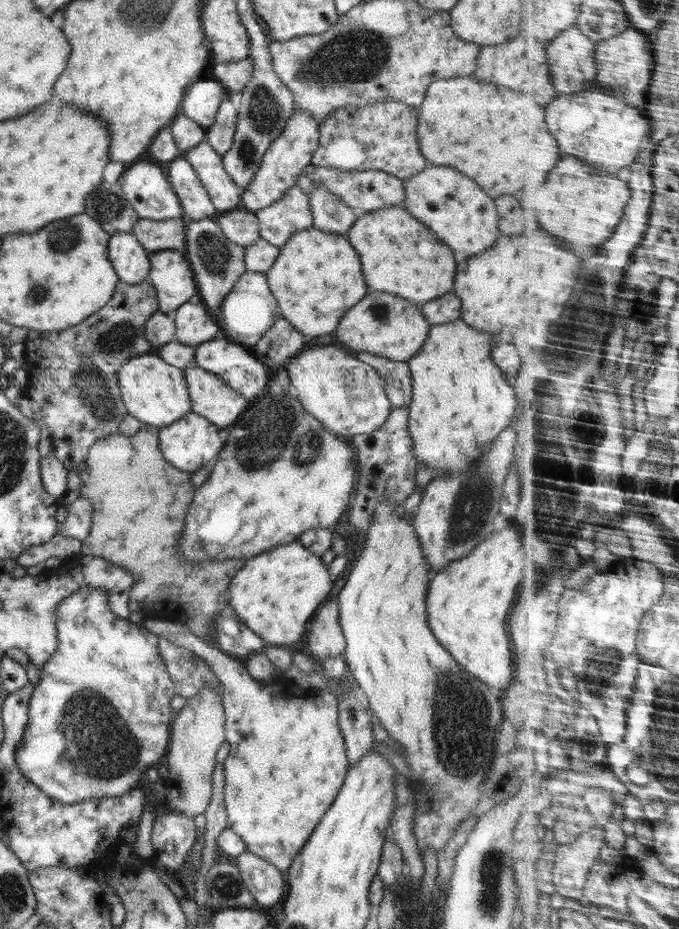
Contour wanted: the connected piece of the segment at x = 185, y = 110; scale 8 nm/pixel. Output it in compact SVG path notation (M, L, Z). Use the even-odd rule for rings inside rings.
M201 78L185 90L180 114L207 128L214 124L219 104L228 97L228 94L215 78Z

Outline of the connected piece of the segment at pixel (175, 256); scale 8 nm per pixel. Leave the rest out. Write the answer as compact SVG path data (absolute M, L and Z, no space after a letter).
M162 250L149 252L150 272L148 282L156 289L157 302L160 313L173 315L182 304L189 302L197 293L197 286L193 272L185 255L176 250Z

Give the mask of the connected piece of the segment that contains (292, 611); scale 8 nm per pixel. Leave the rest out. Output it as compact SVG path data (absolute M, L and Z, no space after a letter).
M296 540L250 558L244 564L244 568L232 578L227 593L229 594L229 606L235 610L237 617L254 634L258 634L260 639L266 638L266 645L280 647L298 643L302 634L306 632L306 622L312 619L310 616L316 613L316 608L330 594L332 586L333 580L330 578L326 565L322 563L321 557L312 554Z

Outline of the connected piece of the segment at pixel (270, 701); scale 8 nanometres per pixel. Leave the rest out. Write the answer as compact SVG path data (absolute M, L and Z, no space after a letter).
M145 615L141 625L158 638L162 637L170 644L180 645L180 648L186 648L193 652L194 656L202 658L218 678L222 686L221 699L226 713L225 737L230 744L228 757L223 764L226 782L223 799L227 812L227 827L240 836L252 854L273 864L280 872L287 871L312 831L320 824L326 810L335 801L348 773L349 762L344 737L338 725L336 696L321 689L308 688L304 692L296 686L290 686L292 696L288 700L288 680L282 680L276 686L258 683L246 672L244 663L200 640L200 637L181 621Z

